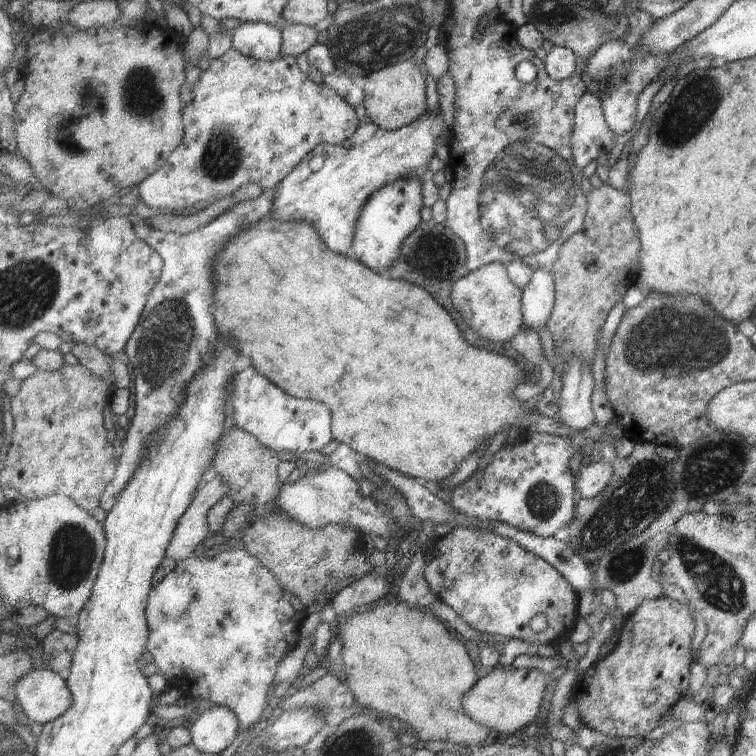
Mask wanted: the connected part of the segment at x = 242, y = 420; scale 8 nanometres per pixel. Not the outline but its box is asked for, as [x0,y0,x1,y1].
[235,362,333,456]

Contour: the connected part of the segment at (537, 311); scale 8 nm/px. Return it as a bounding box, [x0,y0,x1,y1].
[522,269,557,332]

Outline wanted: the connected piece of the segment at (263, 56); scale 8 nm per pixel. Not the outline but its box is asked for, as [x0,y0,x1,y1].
[233,22,285,61]

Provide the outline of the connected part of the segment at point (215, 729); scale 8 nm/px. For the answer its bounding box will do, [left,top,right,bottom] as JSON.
[189,705,240,755]

